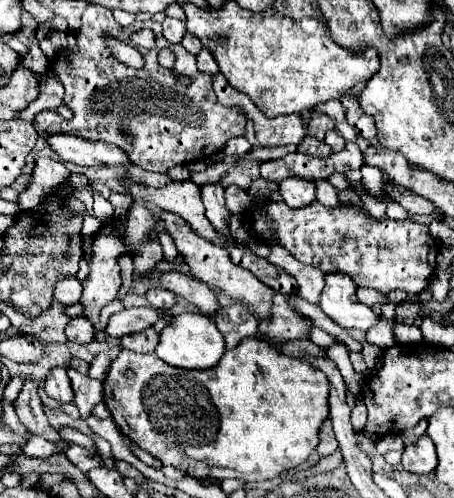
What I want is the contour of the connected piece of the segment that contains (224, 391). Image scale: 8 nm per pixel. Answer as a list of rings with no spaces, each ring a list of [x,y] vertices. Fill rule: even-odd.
[[[248,338],[244,342],[240,342],[240,346],[236,346],[234,350],[226,350],[222,360],[218,362],[218,366],[210,368],[210,370],[182,370],[182,368],[174,368],[166,362],[162,362],[154,352],[152,354],[136,354],[132,350],[122,350],[120,356],[112,362],[112,368],[104,380],[104,404],[108,406],[114,422],[118,424],[120,432],[124,436],[128,436],[132,442],[136,442],[142,450],[146,450],[148,454],[152,454],[154,458],[158,458],[162,464],[166,466],[174,466],[178,470],[182,470],[188,476],[194,476],[198,480],[226,480],[239,479],[243,482],[265,481],[270,478],[276,478],[282,472],[294,470],[298,468],[302,462],[308,460],[308,456],[312,454],[312,450],[318,446],[320,438],[320,426],[324,424],[324,420],[328,418],[328,378],[324,376],[324,372],[320,372],[318,368],[314,368],[312,364],[304,362],[304,360],[294,360],[288,358],[284,354],[280,354],[276,348],[272,348],[268,342],[264,340],[256,340],[256,338]],[[126,370],[132,370],[134,376],[128,378]]]

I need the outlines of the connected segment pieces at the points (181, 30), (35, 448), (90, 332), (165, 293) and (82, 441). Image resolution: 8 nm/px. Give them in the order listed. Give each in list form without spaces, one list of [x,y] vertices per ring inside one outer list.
[[[166,18],[162,24],[162,34],[168,42],[180,44],[184,34],[186,34],[186,24],[182,20],[176,20],[176,18]]]
[[[32,436],[28,440],[28,444],[24,446],[24,454],[26,456],[38,456],[38,458],[46,458],[57,452],[57,447],[50,440],[46,440],[44,436]]]
[[[84,316],[72,318],[66,326],[66,336],[68,336],[68,340],[72,340],[76,344],[88,344],[94,340],[94,326]]]
[[[152,288],[146,292],[148,302],[158,310],[170,310],[176,304],[176,296],[164,288]]]
[[[62,428],[62,430],[60,430],[60,436],[62,436],[64,440],[70,440],[70,442],[80,444],[80,446],[86,446],[86,448],[92,448],[92,446],[94,446],[94,442],[92,442],[88,436],[84,436],[82,432],[78,432],[78,430],[74,430],[74,428]]]

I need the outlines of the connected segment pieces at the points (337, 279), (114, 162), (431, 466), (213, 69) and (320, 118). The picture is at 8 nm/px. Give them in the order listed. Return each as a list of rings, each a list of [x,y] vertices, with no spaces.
[[[326,274],[326,286],[318,298],[318,306],[330,320],[346,330],[358,328],[366,332],[380,320],[372,308],[356,302],[356,284],[346,278],[346,274]]]
[[[50,134],[46,144],[64,160],[76,166],[128,166],[128,156],[116,146],[104,142],[88,142],[72,134]]]
[[[424,434],[416,444],[406,446],[402,454],[402,466],[406,472],[412,474],[432,474],[436,470],[438,458],[436,458],[436,448],[430,442],[428,434]]]
[[[202,48],[202,50],[200,50],[200,54],[196,56],[196,60],[198,60],[198,68],[200,68],[202,72],[206,72],[206,74],[218,74],[218,72],[220,72],[218,64],[214,62],[212,52],[210,52],[210,50],[206,50],[206,48]]]
[[[312,114],[312,120],[308,124],[308,134],[322,142],[324,134],[328,130],[332,130],[332,128],[334,128],[334,120],[330,116],[326,116],[326,114]]]

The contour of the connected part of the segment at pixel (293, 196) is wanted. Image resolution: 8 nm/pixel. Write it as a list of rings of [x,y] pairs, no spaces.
[[[286,178],[278,184],[278,192],[282,200],[290,208],[302,208],[316,200],[316,186],[302,178]]]

